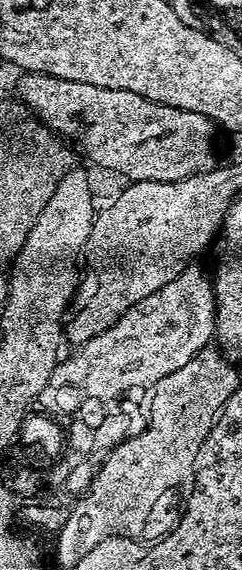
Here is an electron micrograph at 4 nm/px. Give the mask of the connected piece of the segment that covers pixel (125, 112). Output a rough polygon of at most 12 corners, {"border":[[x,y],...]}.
{"border":[[41,73],[22,106],[124,180],[214,171],[201,113]]}

